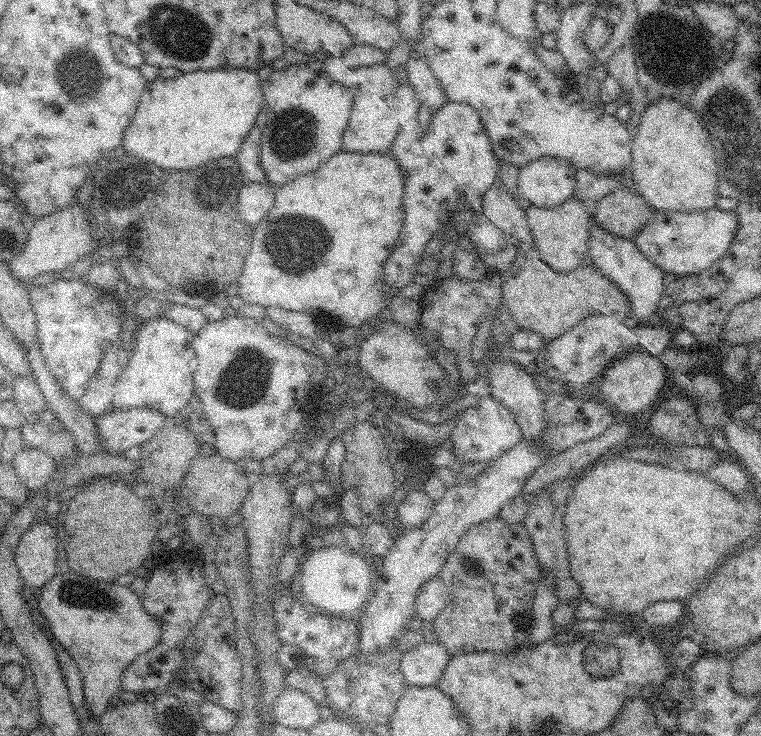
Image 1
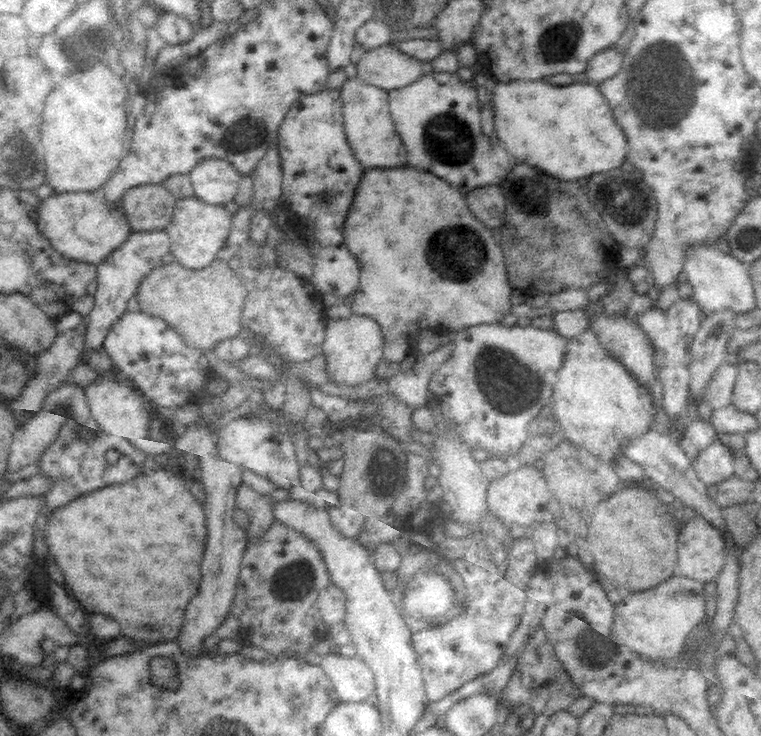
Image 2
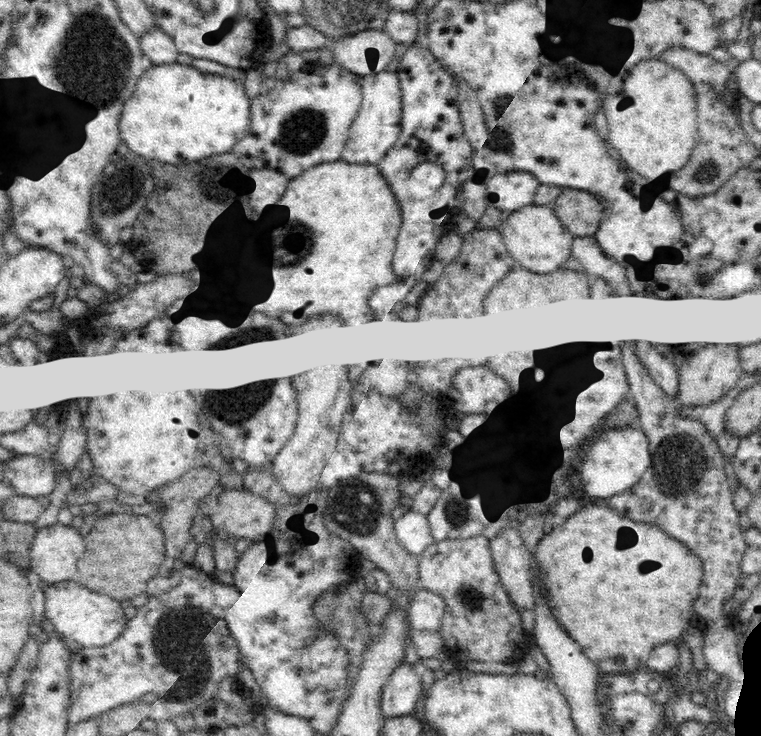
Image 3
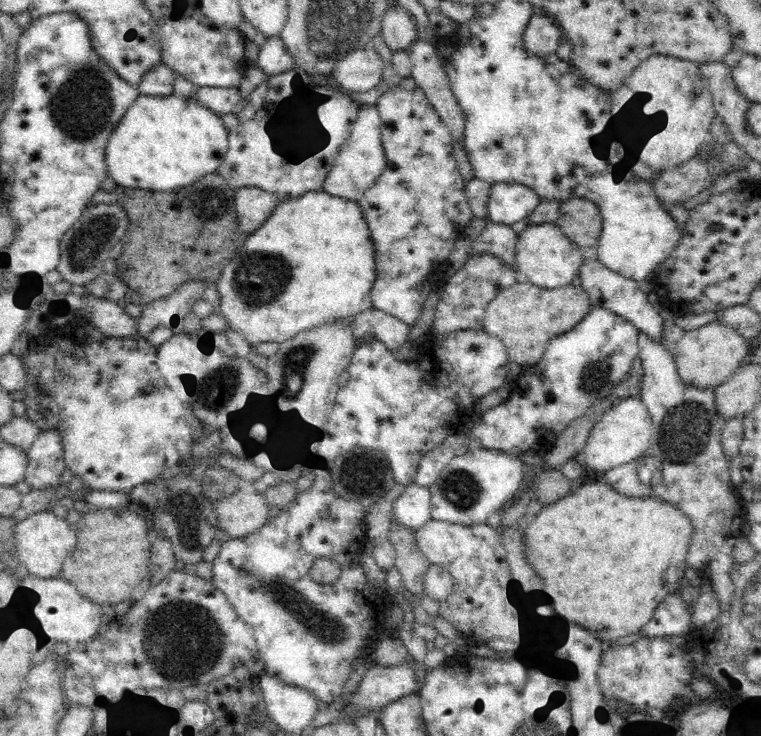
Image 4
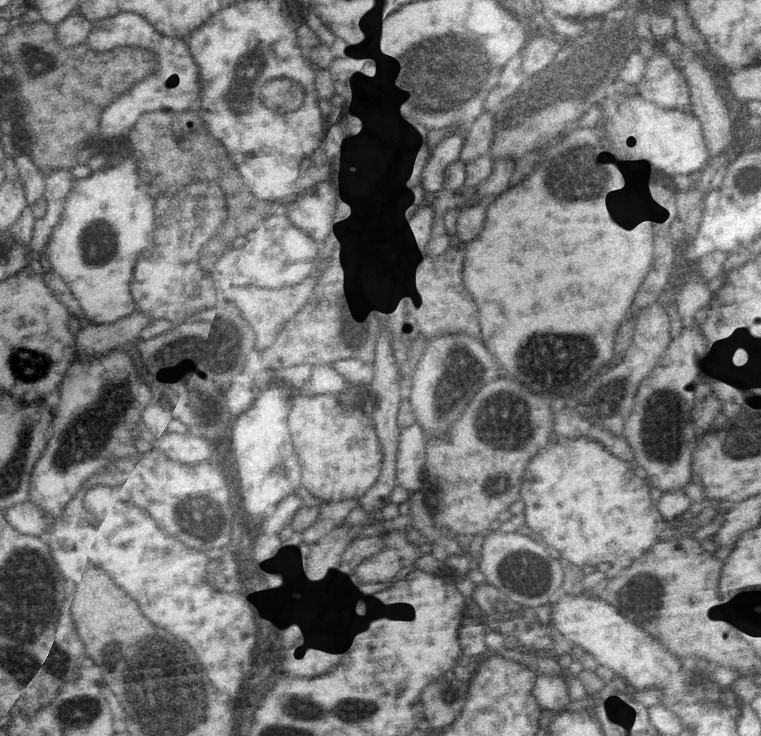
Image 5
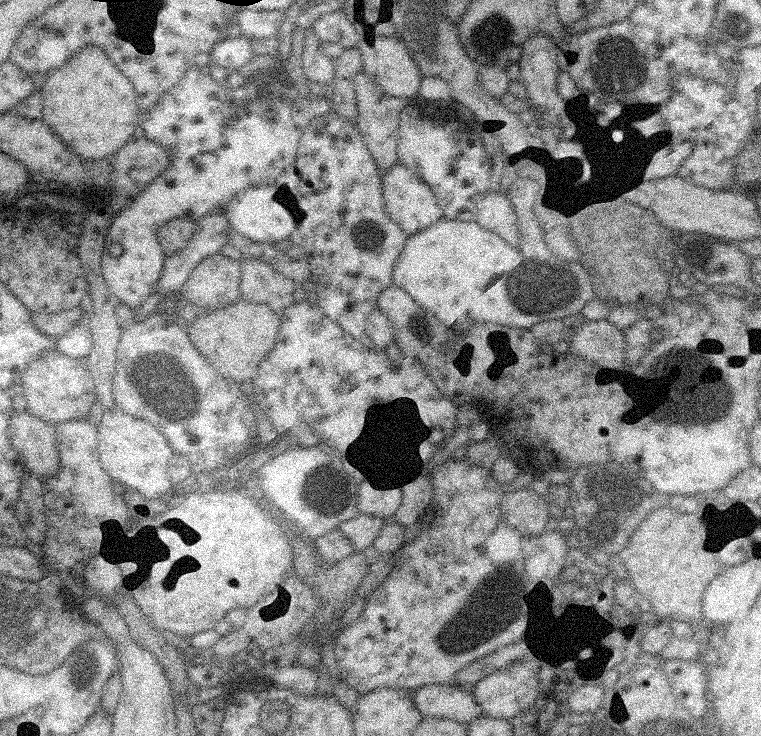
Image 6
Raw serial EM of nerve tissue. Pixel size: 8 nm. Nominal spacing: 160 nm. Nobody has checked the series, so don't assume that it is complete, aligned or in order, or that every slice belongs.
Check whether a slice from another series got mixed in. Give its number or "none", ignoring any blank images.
5

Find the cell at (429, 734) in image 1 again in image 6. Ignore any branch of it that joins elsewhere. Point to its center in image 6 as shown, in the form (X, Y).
(385, 719)

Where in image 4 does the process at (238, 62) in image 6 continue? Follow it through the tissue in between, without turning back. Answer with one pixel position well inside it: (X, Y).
(542, 36)

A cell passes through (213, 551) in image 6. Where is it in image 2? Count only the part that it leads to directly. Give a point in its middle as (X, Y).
(134, 550)

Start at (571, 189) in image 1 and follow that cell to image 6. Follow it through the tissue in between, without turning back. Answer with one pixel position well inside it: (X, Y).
(264, 214)

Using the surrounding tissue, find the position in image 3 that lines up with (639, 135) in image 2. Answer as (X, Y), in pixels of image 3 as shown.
(115, 107)

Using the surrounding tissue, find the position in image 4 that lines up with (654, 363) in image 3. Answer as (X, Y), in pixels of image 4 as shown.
(661, 329)

